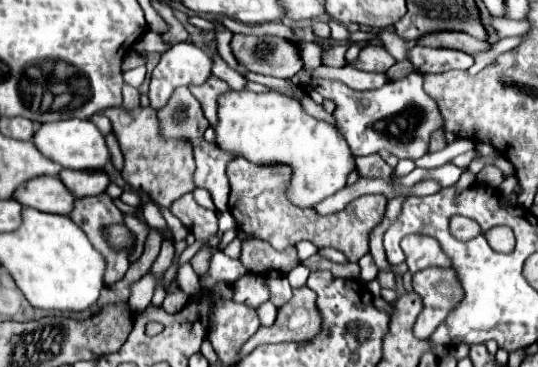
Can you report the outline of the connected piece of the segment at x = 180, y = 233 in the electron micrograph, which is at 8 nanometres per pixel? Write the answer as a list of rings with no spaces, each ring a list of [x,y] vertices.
[[[160,207],[160,213],[162,213],[162,217],[166,219],[166,223],[168,223],[168,227],[172,229],[172,233],[174,233],[174,241],[180,241],[180,239],[184,239],[186,237],[186,233],[188,233],[188,229],[166,209],[166,207]]]

